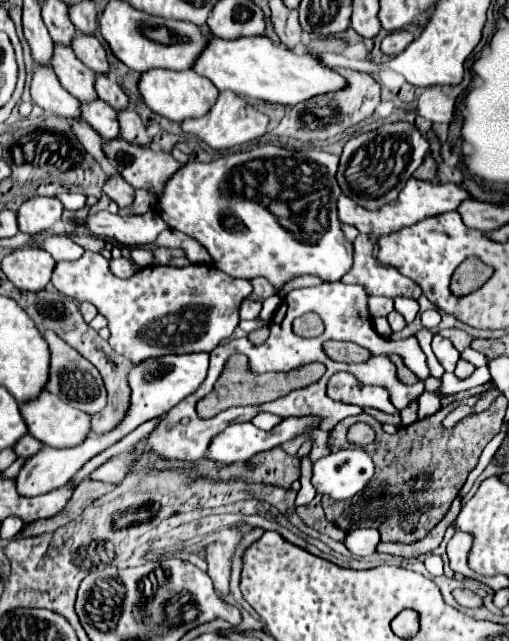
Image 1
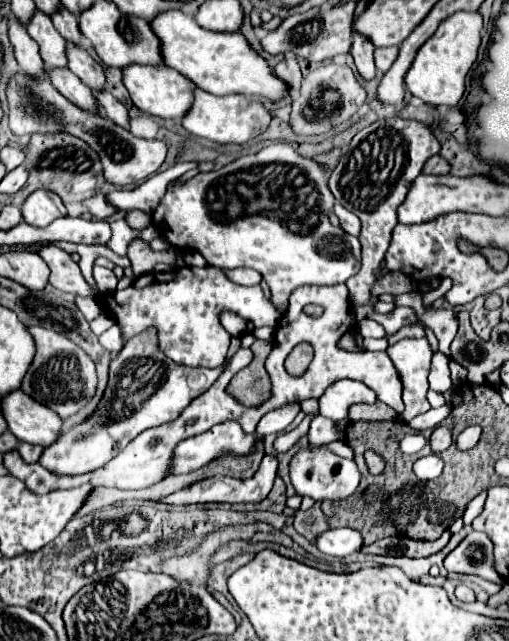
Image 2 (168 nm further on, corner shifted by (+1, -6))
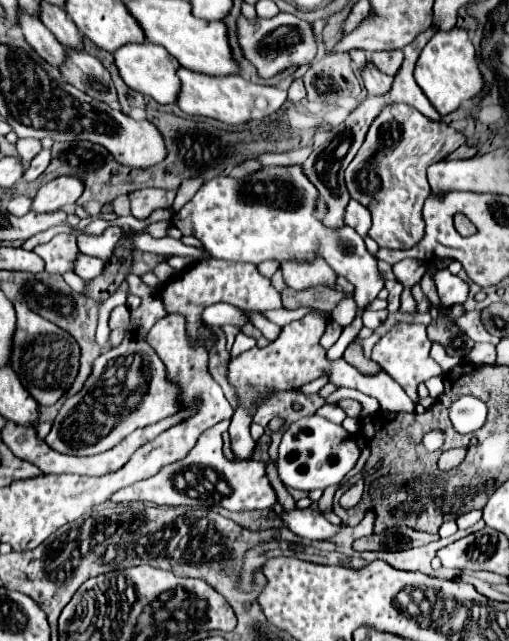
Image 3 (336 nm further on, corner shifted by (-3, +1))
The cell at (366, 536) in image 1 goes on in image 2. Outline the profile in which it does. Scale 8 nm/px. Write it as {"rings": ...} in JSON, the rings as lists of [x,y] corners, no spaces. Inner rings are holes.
{"rings":[[[334,528],[334,530],[326,530],[326,532],[318,534],[314,544],[324,554],[348,556],[362,548],[362,536],[360,536],[360,532],[356,532],[352,528]]]}

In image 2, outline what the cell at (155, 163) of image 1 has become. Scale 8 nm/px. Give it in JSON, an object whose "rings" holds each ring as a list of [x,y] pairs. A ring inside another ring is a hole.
{"rings":[[[18,72],[10,82],[8,82],[8,126],[14,136],[32,136],[32,134],[58,134],[66,132],[72,134],[90,148],[94,148],[104,164],[104,176],[112,184],[134,184],[150,174],[154,174],[162,162],[166,160],[166,144],[162,140],[146,140],[134,136],[130,130],[114,124],[108,120],[104,114],[82,110],[74,106],[70,100],[66,100],[48,80],[40,78],[28,78],[26,74]]]}

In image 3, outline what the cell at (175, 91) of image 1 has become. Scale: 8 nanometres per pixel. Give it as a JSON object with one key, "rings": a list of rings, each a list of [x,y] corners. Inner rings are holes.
{"rings":[[[128,43],[128,45],[122,45],[122,49],[114,53],[114,61],[120,69],[124,83],[130,89],[152,97],[160,105],[170,105],[178,101],[178,89],[182,89],[182,83],[178,81],[180,65],[174,57],[170,57],[170,53],[164,47],[154,45],[154,43],[132,43],[132,45]]]}

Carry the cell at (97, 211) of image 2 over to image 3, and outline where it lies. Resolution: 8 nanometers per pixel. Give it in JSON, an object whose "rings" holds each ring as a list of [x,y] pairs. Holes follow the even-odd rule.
{"rings":[[[138,189],[130,191],[130,213],[138,219],[148,217],[154,209],[158,207],[172,207],[174,203],[174,191],[164,191],[164,189]]]}

